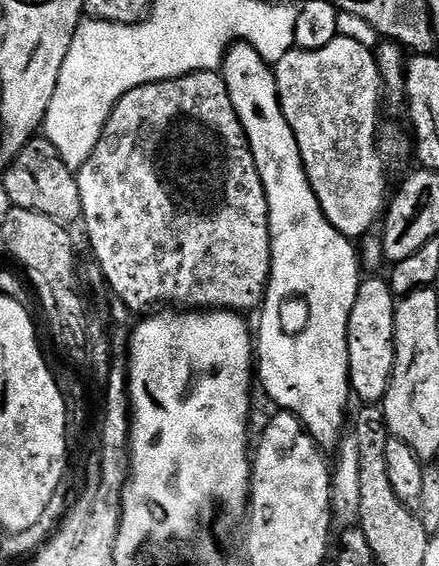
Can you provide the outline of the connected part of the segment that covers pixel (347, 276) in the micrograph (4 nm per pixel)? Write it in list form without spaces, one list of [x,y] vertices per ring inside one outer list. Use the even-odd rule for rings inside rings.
[[[233,44],[225,55],[223,77],[237,119],[243,124],[249,147],[255,156],[255,168],[259,172],[259,180],[263,180],[269,205],[271,272],[265,300],[259,310],[261,323],[255,326],[255,374],[260,389],[262,386],[269,393],[270,400],[277,408],[299,419],[322,451],[329,452],[342,441],[341,429],[347,426],[345,409],[349,406],[349,398],[351,402],[347,324],[351,320],[351,308],[355,308],[357,293],[363,281],[359,250],[334,228],[331,220],[327,220],[307,180],[295,132],[291,132],[291,124],[287,124],[287,116],[283,116],[274,67],[265,62],[255,48]]]

